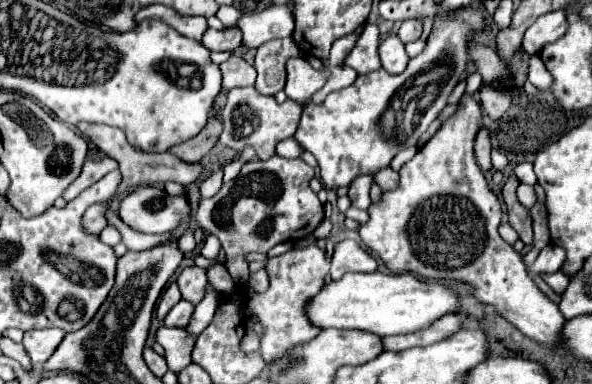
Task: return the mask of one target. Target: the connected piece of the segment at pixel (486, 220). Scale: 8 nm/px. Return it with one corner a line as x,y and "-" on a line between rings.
464,96
456,114
444,122
444,128
440,128
440,132
436,132
436,136
432,136
432,140
428,140
418,154
402,166
398,188
382,192
382,198
370,204
370,220
360,228
360,236
394,274
412,272
426,280
464,280
474,286
474,296
480,302
496,306
500,316
512,322
522,334
538,344
560,348
566,318
558,310
558,304
554,304
534,284
520,254
498,234
502,216
500,200
488,188
486,178
474,158
474,140
480,128
480,116
480,104
472,96

